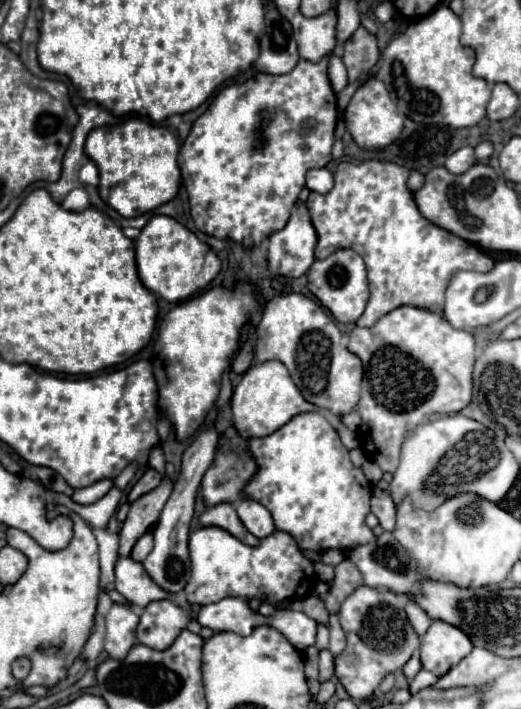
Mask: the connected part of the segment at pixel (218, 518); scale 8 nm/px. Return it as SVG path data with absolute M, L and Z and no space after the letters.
M219 503L213 507L207 507L201 517L199 517L199 525L201 527L221 527L225 531L229 531L233 537L237 537L239 541L247 543L247 545L257 545L259 539L255 535L251 535L243 523L237 517L235 505L233 503Z

